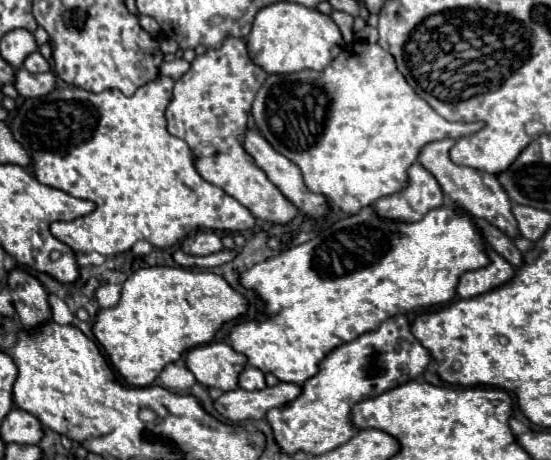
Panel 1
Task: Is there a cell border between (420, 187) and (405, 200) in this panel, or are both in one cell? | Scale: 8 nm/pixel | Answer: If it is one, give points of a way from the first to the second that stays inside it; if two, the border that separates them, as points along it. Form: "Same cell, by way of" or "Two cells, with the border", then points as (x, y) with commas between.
Same cell, by way of (412, 193)

